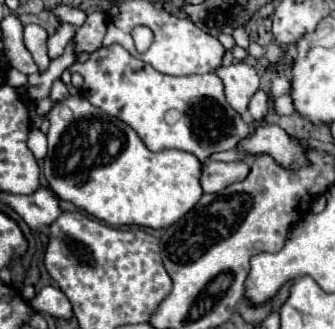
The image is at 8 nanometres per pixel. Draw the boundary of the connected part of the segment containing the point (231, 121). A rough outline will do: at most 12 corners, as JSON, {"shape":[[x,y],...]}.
{"shape":[[122,45],[68,71],[154,153],[206,161],[248,125],[216,73],[162,75]]}

